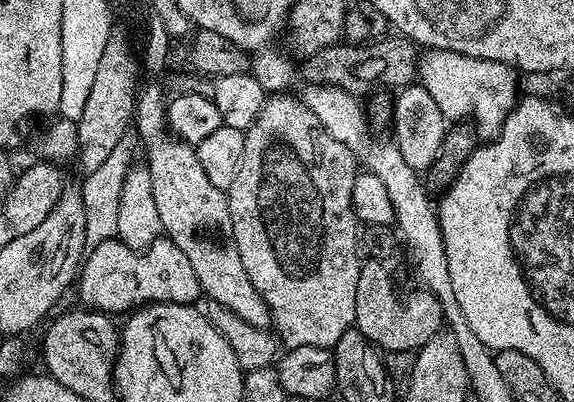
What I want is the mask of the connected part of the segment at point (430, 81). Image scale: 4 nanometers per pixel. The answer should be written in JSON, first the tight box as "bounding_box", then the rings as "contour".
{"bounding_box":[418,50,518,141],"contour":[[[425,50],[418,59],[418,83],[438,101],[438,109],[442,109],[445,120],[448,121],[468,121],[464,119],[473,119],[476,122],[474,131],[477,136],[481,135],[481,140],[491,141],[499,135],[504,127],[507,117],[516,107],[518,94],[516,95],[516,78],[518,72],[514,67],[508,67],[504,63],[495,63],[485,59],[475,59],[459,55],[453,51],[433,51]]]}

